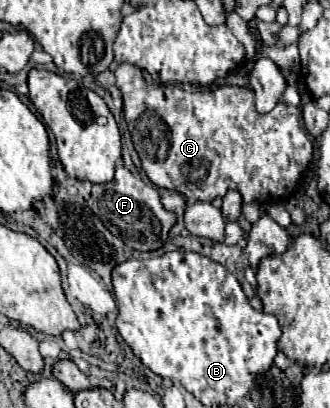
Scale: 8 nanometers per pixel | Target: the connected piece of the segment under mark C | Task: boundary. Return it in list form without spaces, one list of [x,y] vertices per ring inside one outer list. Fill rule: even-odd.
[[[120,63],[114,75],[122,91],[128,129],[134,135],[134,149],[140,155],[142,169],[156,187],[178,191],[188,201],[212,201],[214,197],[224,197],[228,189],[236,189],[244,203],[266,203],[280,197],[286,199],[312,163],[314,145],[302,125],[300,107],[278,101],[270,113],[262,115],[256,111],[254,93],[248,87],[222,85],[210,93],[184,91],[178,85],[148,83],[142,71],[130,63]]]

